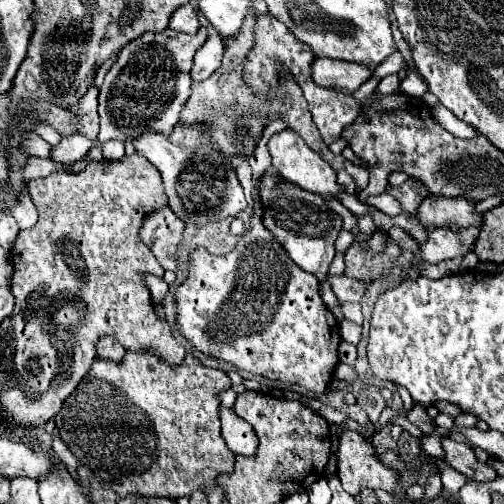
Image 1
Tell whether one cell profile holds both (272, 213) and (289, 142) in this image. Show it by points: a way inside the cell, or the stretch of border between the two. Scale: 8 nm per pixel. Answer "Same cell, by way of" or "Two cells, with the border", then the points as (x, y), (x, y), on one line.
Two cells, with the border (275, 172), (279, 175), (280, 179), (292, 182), (303, 188), (303, 190), (307, 190), (307, 192), (321, 194), (321, 196), (327, 198)

